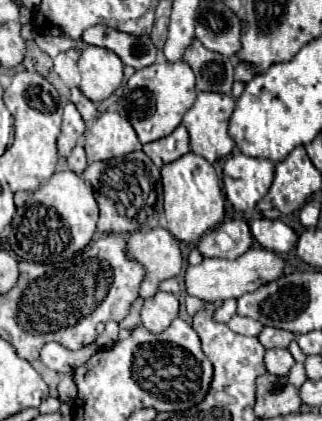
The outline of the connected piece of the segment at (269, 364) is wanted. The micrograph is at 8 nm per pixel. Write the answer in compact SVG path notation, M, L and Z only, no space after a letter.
M272 348L272 350L266 350L264 364L266 364L266 370L270 374L288 376L290 368L294 366L294 358L286 348Z

